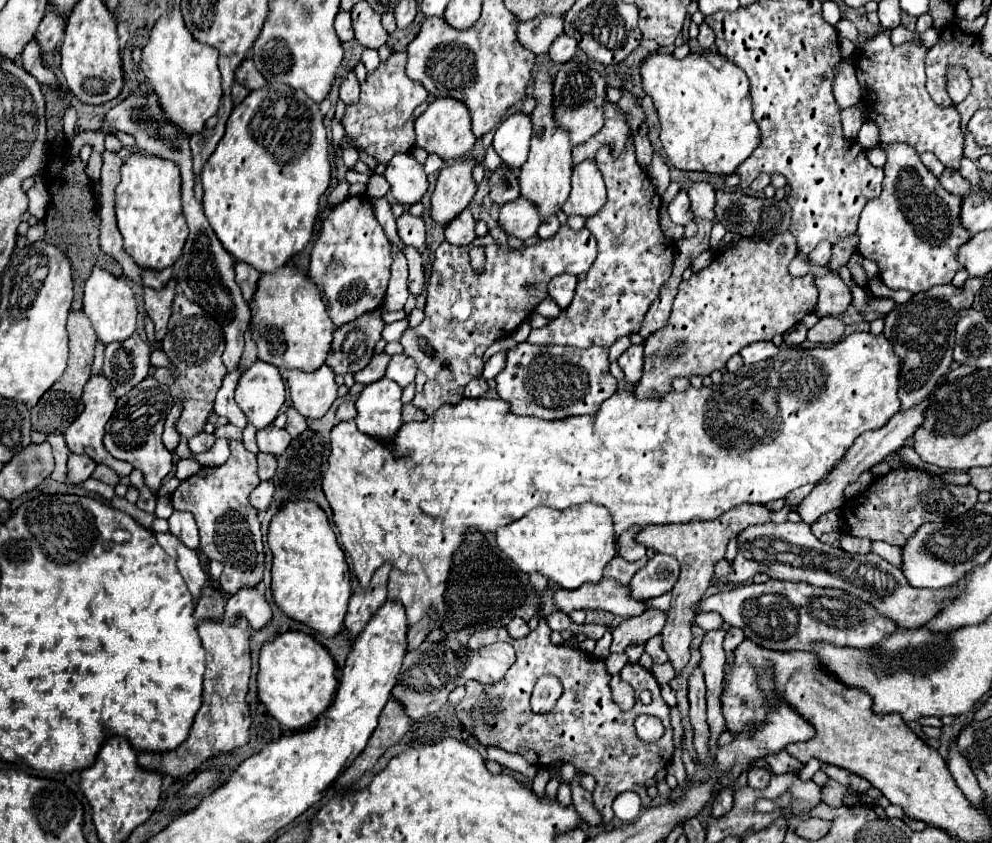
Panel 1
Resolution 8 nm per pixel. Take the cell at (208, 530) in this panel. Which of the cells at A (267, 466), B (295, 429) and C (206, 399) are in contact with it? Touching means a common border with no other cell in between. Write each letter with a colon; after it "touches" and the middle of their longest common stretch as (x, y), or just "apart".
A: touches (256, 468)
B: apart
C: apart

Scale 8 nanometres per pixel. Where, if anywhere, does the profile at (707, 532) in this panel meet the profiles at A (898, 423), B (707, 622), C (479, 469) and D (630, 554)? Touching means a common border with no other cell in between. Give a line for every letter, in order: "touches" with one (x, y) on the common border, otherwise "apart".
A: touches (806, 496)
B: touches (692, 620)
C: touches (703, 520)
D: touches (637, 541)

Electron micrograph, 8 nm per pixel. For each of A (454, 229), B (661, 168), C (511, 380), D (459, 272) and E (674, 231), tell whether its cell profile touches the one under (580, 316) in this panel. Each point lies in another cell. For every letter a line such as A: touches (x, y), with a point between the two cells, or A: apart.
A: apart
B: touches (653, 185)
C: touches (567, 345)
D: touches (596, 247)
E: touches (661, 227)

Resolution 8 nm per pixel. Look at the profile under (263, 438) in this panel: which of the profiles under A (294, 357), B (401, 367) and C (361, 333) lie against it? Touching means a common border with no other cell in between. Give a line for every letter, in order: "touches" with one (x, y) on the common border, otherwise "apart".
A: apart
B: apart
C: apart

